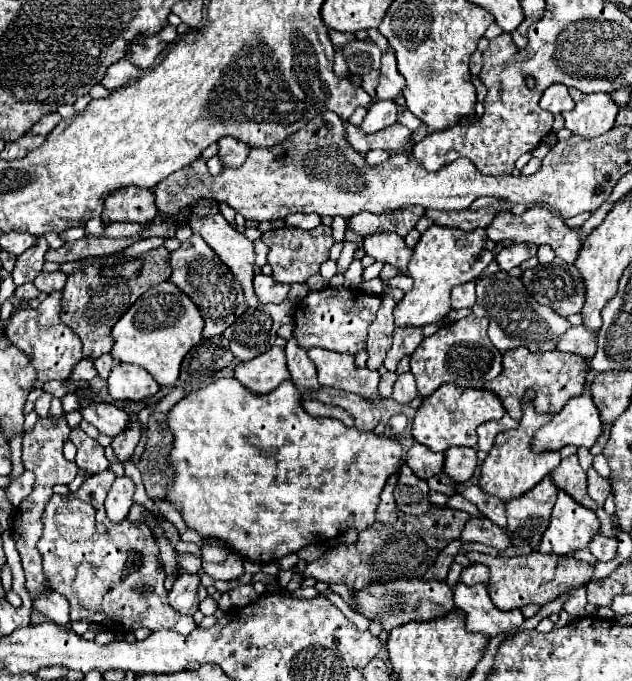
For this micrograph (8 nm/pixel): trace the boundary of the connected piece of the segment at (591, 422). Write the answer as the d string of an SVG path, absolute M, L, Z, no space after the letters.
M592 380L586 382L584 392L570 398L568 404L552 418L550 424L540 428L534 436L536 450L560 450L566 444L592 448L602 434L600 410L592 400Z

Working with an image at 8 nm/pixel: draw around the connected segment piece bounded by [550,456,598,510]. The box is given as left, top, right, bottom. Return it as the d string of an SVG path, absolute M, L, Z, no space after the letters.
M570 456L570 458L564 458L560 462L560 466L556 470L552 470L552 480L554 484L568 492L576 502L580 502L582 506L590 508L590 510L596 510L596 502L588 496L586 492L586 472L580 468L578 464L578 456Z

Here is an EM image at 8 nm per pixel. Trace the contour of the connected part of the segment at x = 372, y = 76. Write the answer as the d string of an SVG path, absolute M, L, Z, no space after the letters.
M372 70L372 72L364 74L364 84L362 84L362 88L364 88L370 96L374 96L374 90L376 90L376 86L378 86L378 78L380 78L380 70Z

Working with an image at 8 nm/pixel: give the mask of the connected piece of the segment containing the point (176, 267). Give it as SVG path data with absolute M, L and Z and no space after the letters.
M192 234L192 238L182 242L178 250L170 252L170 266L172 266L172 276L168 280L176 284L198 306L204 318L204 332L202 332L204 338L220 336L248 308L242 284L234 278L228 266L222 264L222 260L218 260L216 252L198 234Z

